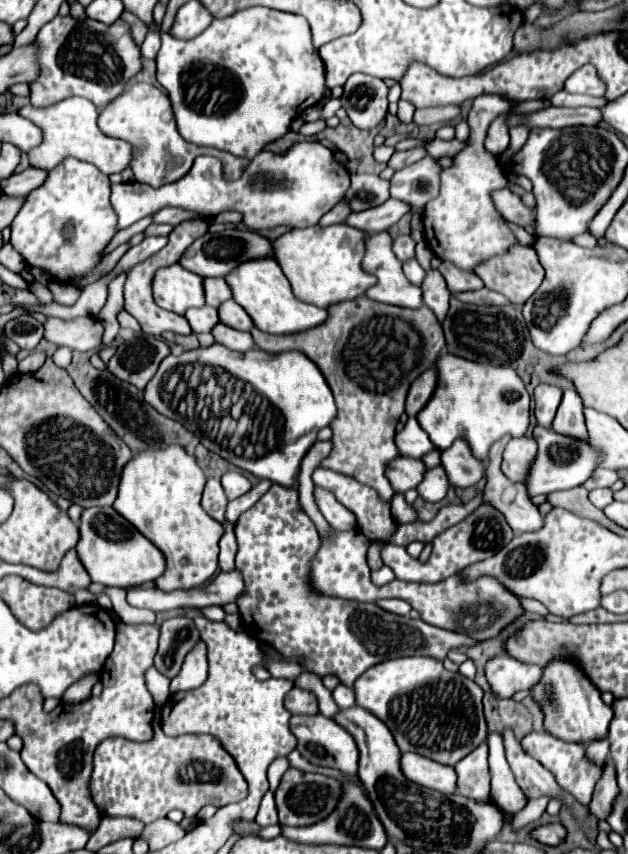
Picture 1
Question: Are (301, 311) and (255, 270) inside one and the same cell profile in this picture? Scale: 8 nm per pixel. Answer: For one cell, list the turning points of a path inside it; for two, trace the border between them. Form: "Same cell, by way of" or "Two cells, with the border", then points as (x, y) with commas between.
Same cell, by way of (255, 284)

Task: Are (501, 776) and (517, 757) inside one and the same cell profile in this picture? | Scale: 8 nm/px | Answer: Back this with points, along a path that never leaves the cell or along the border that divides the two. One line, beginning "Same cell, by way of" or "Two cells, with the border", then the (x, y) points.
Two cells, with the border (501, 734), (506, 759), (516, 783), (524, 792), (524, 795), (526, 795), (527, 800)

